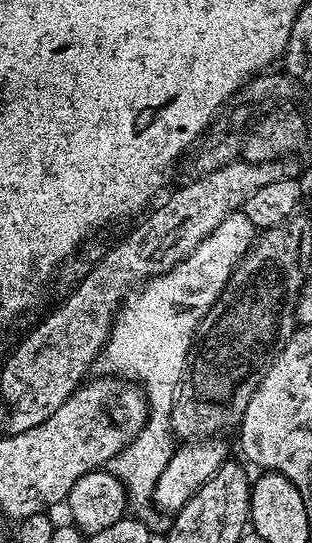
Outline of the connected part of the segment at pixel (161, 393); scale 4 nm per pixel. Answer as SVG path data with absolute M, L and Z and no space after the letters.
M246 212L230 213L221 224L214 229L201 244L188 253L183 260L170 266L160 277L146 282L134 295L128 296L122 308L114 316L110 337L101 352L102 372L138 383L147 399L147 422L145 427L133 439L133 443L121 450L109 462L109 469L124 485L128 498L132 502L150 502L155 496L157 479L161 479L161 471L165 471L165 463L169 463L172 453L177 448L177 437L171 428L171 412L175 406L176 396L180 391L181 382L188 368L189 354L197 327L203 321L203 316L213 307L213 303L221 295L229 275L237 267L239 260L249 251L255 241L257 230L249 223Z

